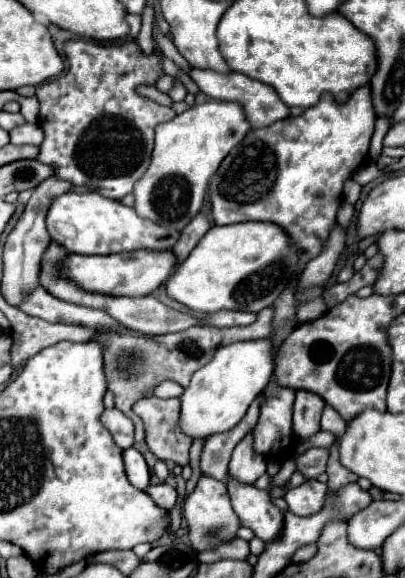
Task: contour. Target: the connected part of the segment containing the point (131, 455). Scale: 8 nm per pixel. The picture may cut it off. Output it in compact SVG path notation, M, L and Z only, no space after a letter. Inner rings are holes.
M136 448L124 450L124 464L126 464L126 476L130 484L140 490L146 490L150 484L150 472L142 454Z

